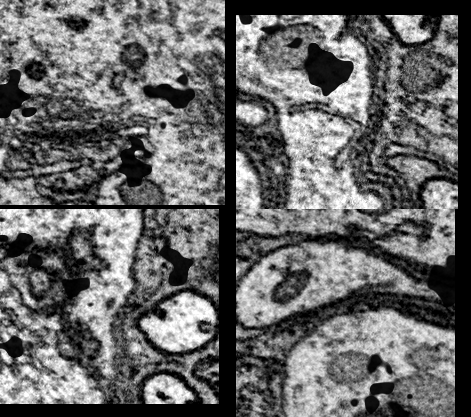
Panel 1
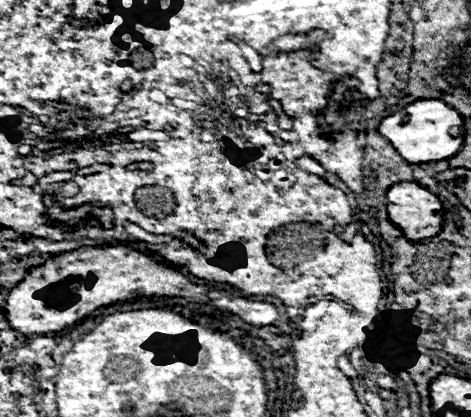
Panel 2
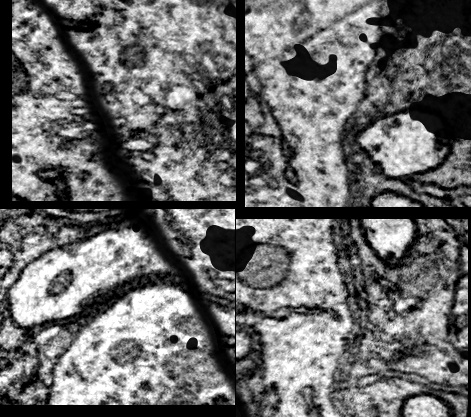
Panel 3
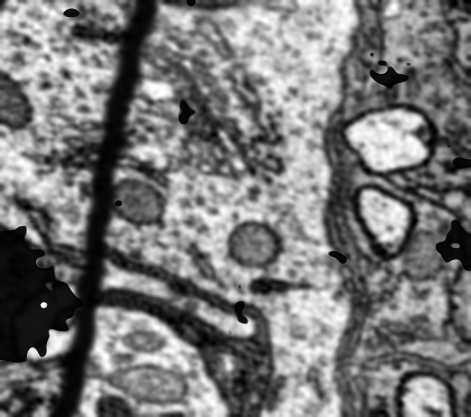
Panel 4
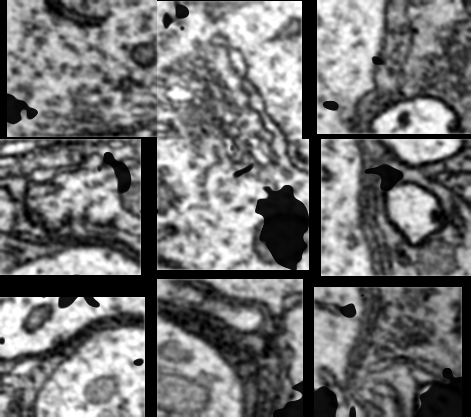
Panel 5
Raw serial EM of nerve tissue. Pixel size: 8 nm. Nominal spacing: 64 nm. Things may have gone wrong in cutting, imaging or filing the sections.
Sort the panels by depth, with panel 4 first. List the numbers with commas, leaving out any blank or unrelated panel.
4, 3, 5, 2, 1

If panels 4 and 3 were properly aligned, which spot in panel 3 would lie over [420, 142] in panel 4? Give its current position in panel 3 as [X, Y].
[430, 148]

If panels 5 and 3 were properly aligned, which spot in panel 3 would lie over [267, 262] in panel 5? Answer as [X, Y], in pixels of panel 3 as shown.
[256, 288]

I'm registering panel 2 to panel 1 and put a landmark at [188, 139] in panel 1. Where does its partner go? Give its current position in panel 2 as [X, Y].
[199, 143]

